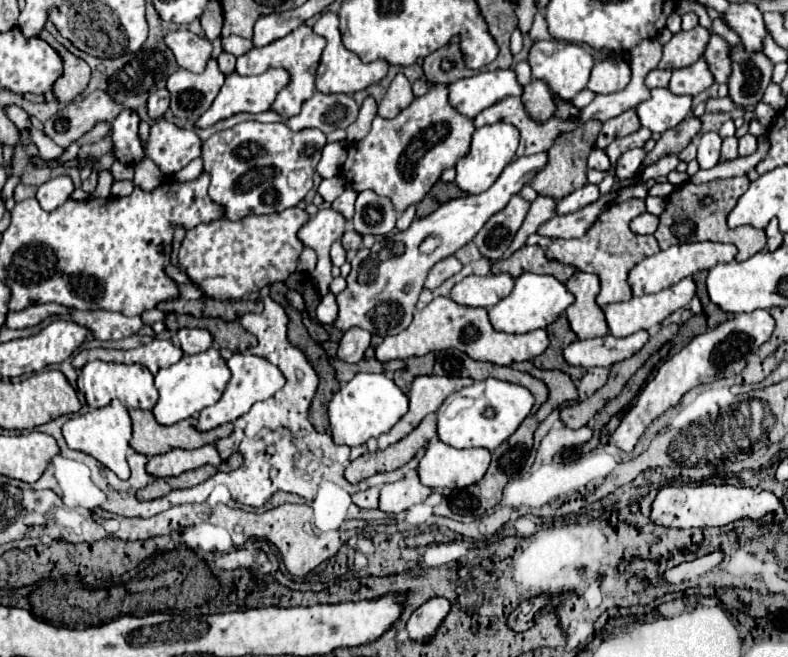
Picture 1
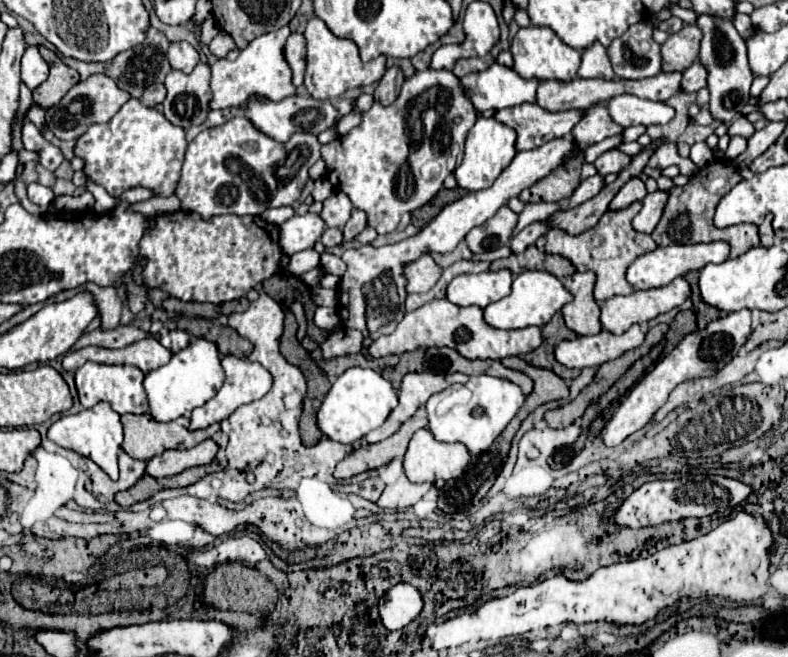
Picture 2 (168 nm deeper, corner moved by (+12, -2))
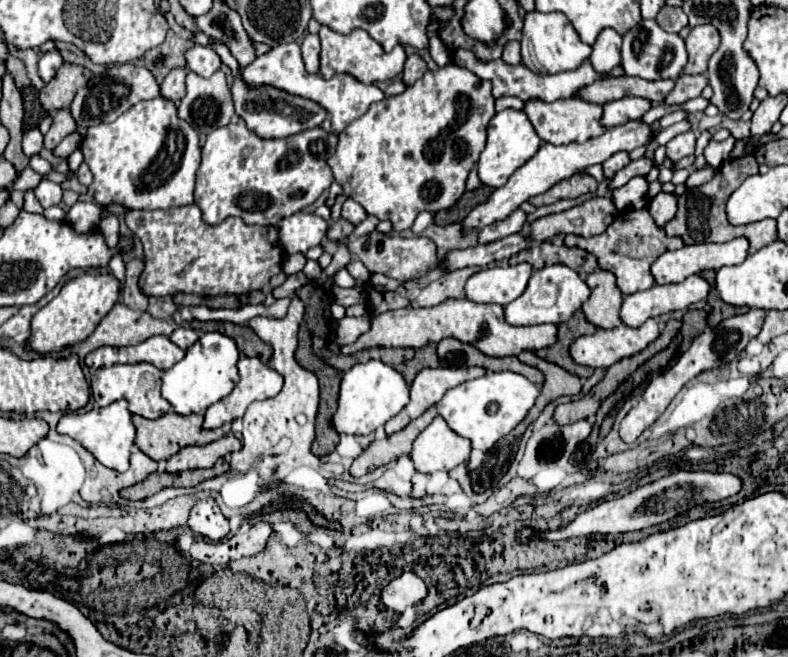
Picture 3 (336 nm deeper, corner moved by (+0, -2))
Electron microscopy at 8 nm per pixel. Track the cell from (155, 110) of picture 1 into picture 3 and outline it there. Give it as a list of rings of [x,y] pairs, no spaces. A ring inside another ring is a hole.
[[[175,69],[163,79],[161,97],[169,99],[169,101],[173,101],[177,105],[183,95],[185,95],[185,71],[183,69]]]

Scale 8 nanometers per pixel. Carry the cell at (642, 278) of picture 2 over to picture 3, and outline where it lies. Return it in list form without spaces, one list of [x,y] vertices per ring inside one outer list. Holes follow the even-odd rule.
[[[737,237],[733,241],[727,243],[703,243],[703,245],[687,245],[681,247],[677,251],[665,251],[653,265],[651,265],[651,275],[655,279],[657,285],[665,285],[665,283],[681,283],[685,281],[689,275],[701,273],[705,269],[721,269],[725,265],[739,265],[745,261],[747,257],[747,249],[749,243],[743,237]]]

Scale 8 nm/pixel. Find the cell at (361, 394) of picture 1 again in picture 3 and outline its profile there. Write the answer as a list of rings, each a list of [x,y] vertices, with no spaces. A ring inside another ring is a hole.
[[[373,359],[367,363],[357,363],[343,375],[339,407],[333,415],[333,427],[337,433],[345,435],[369,435],[395,415],[399,415],[407,403],[409,403],[409,387],[405,379],[391,365]]]

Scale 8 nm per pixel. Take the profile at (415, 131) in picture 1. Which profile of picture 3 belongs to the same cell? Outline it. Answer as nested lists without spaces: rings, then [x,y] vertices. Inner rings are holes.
[[[449,63],[437,71],[427,71],[401,95],[373,103],[363,117],[355,119],[355,123],[337,135],[337,151],[327,163],[335,181],[343,187],[343,193],[355,199],[369,215],[375,215],[381,221],[391,221],[393,231],[409,229],[417,213],[437,213],[441,209],[449,209],[463,195],[467,175],[485,147],[485,127],[495,115],[493,103],[491,83]]]

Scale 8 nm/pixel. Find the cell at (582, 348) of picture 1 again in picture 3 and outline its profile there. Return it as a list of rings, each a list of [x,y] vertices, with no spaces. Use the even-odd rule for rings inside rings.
[[[655,319],[645,321],[637,329],[627,325],[619,325],[615,329],[597,329],[593,335],[583,335],[573,341],[571,357],[579,365],[607,369],[613,363],[643,351],[657,337],[659,325]]]

